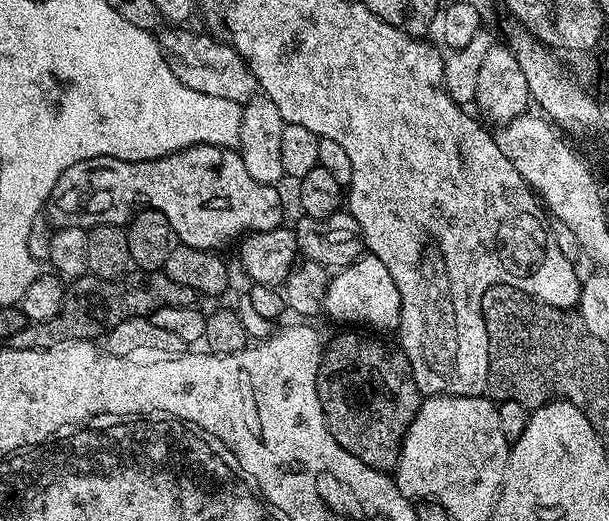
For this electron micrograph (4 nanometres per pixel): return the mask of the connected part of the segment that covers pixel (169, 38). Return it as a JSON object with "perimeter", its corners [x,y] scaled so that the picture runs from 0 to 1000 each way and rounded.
{"perimeter":[[[309,52],[264,54],[259,63],[263,96],[286,144],[305,167],[332,175],[338,182],[358,182],[358,190],[378,190],[396,198],[422,184],[420,146],[407,134],[401,113],[388,104],[386,94],[366,77],[353,79],[335,63],[320,63]]]}

